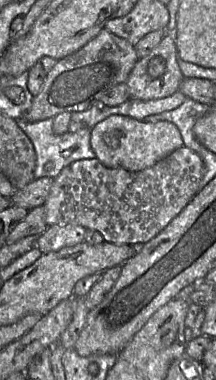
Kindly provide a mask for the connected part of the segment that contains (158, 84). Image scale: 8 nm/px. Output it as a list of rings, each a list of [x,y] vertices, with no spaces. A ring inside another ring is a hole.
[[[165,35],[158,46],[139,59],[126,84],[130,99],[153,100],[172,95],[184,79],[179,64],[176,41]]]

